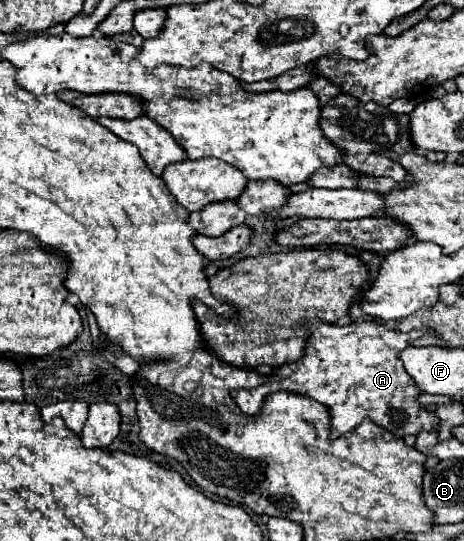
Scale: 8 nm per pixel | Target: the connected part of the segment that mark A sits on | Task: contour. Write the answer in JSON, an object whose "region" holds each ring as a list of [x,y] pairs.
{"region":[[[362,321],[362,323],[350,323],[350,325],[332,325],[332,323],[314,323],[310,327],[308,333],[308,341],[304,347],[304,355],[298,361],[292,363],[284,363],[278,369],[274,369],[264,383],[260,383],[254,389],[234,389],[232,391],[232,399],[236,401],[238,409],[244,415],[258,415],[262,409],[264,399],[270,393],[276,391],[290,391],[296,395],[304,395],[310,397],[322,405],[328,407],[330,413],[330,435],[332,439],[338,439],[340,435],[348,433],[350,429],[354,429],[356,425],[360,425],[364,419],[370,419],[372,423],[388,429],[390,433],[394,433],[396,437],[404,437],[404,435],[418,435],[420,431],[434,431],[436,429],[436,415],[428,409],[424,409],[418,403],[418,395],[420,391],[416,389],[412,377],[408,377],[408,373],[404,373],[404,365],[400,365],[398,353],[402,349],[408,347],[408,335],[388,329],[382,323],[376,321]]]}

